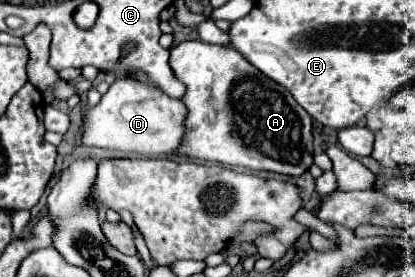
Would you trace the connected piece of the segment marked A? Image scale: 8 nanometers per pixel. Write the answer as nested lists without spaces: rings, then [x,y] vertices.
[[[182,41],[182,43],[174,45],[172,51],[170,51],[170,67],[172,67],[174,77],[186,85],[186,93],[182,97],[182,101],[188,109],[188,115],[186,115],[186,121],[184,121],[186,133],[182,137],[182,145],[178,149],[178,155],[190,157],[190,159],[218,161],[218,163],[224,163],[224,165],[248,167],[248,169],[254,169],[254,171],[274,171],[274,173],[282,173],[282,175],[300,175],[300,173],[310,169],[310,165],[312,165],[312,117],[294,101],[294,97],[290,95],[288,89],[282,89],[282,85],[278,85],[276,81],[270,81],[270,77],[266,77],[264,73],[258,73],[258,69],[254,69],[254,65],[250,65],[250,61],[246,61],[246,57],[238,55],[238,51],[234,47],[210,45],[210,43],[202,43],[202,41]]]

